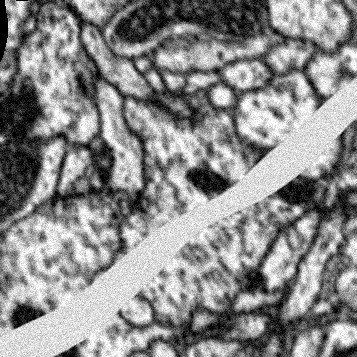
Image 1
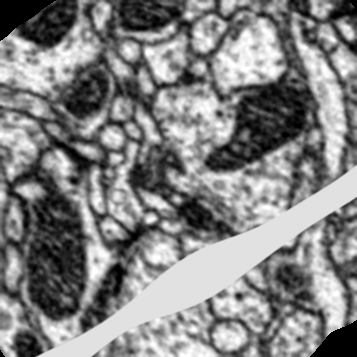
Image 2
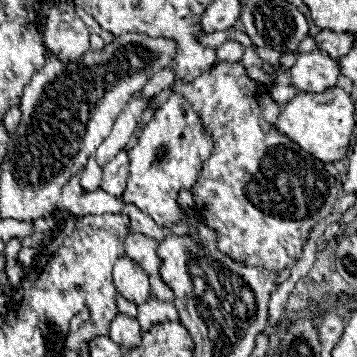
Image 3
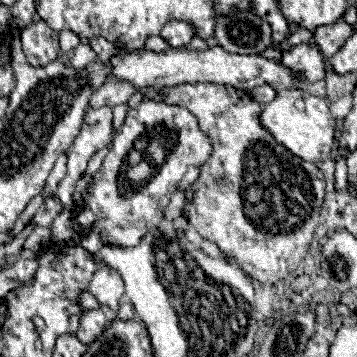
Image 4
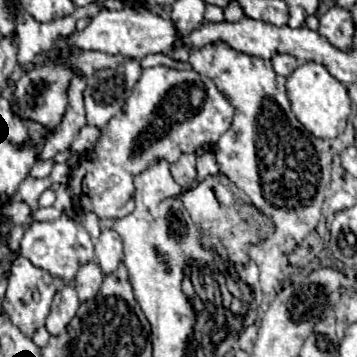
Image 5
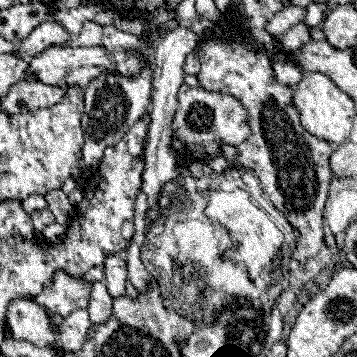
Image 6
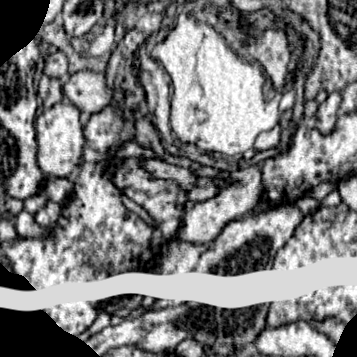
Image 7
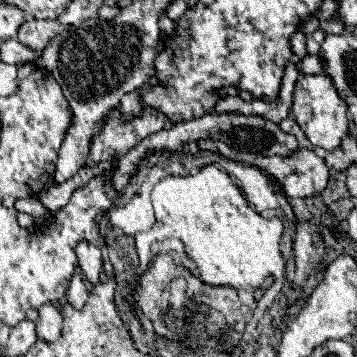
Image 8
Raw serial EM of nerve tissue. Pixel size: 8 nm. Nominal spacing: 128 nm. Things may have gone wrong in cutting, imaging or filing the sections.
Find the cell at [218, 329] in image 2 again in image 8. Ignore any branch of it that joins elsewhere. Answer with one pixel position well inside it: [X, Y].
[90, 259]

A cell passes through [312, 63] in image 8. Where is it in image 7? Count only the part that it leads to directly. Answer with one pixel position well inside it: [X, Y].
[54, 188]

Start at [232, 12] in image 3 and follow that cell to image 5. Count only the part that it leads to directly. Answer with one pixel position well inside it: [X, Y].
[187, 15]

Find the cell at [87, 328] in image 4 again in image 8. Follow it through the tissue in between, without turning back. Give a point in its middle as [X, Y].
[78, 293]

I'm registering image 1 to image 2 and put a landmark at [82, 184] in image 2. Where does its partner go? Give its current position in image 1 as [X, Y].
[72, 125]

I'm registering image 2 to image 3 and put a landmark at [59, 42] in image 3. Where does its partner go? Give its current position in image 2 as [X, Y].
[3, 143]

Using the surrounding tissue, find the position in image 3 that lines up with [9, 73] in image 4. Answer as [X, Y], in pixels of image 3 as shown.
[30, 56]

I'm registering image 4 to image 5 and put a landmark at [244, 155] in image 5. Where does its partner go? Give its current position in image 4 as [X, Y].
[231, 182]

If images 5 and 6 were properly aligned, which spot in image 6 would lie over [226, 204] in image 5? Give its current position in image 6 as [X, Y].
[245, 213]

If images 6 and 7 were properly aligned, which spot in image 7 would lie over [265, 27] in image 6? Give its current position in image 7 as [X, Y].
[68, 234]

